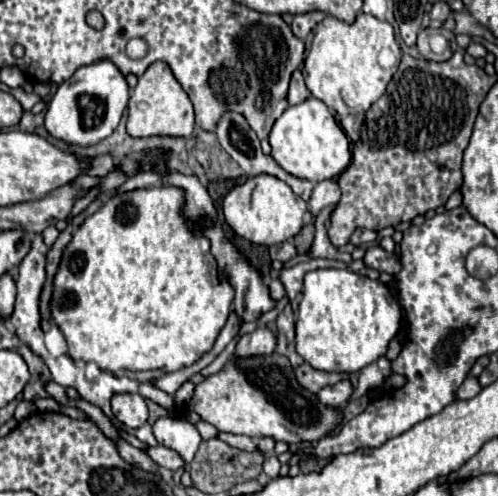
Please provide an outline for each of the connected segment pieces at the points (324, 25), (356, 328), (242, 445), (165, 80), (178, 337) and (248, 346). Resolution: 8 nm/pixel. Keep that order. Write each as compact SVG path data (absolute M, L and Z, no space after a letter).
M360 13L352 23L326 17L314 27L312 45L304 59L306 87L340 117L362 113L384 93L388 81L398 69L400 57L402 51L388 21L380 21L368 13Z
M316 269L306 273L302 301L296 315L296 351L320 371L358 373L378 357L386 355L388 343L400 329L400 305L390 295L388 287L348 269Z
M218 433L218 437L231 447L236 447L236 449L252 452L256 449L256 444L253 439L246 435L236 435L232 433Z
M164 61L152 63L138 85L132 91L128 101L128 133L132 137L150 137L150 135L172 135L172 137L190 137L194 129L194 109L190 97L182 85L174 79L170 67Z
M160 185L160 187L150 187L150 189L134 189L134 191L122 191L116 193L112 197L108 197L100 209L86 217L84 223L72 233L72 241L66 245L60 265L56 269L54 281L52 281L52 299L50 299L50 313L54 317L54 321L58 323L60 331L64 333L66 341L68 341L68 355L74 361L94 361L102 371L110 371L110 373L126 373L126 375L134 375L134 373L146 373L146 371L154 371L154 373L172 373L178 371L182 367L190 367L192 363L196 363L206 351L212 349L220 329L224 327L228 313L230 313L230 303L234 299L234 289L228 281L222 281L218 277L218 263L216 257L210 253L210 239L206 235L196 235L190 221L184 217L184 205L186 205L186 197L184 197L184 189L174 187L174 185Z
M270 325L258 327L252 333L246 333L240 337L238 347L236 347L236 355L242 355L242 357L270 355L276 349L276 339L278 339L278 333L274 327L270 327Z

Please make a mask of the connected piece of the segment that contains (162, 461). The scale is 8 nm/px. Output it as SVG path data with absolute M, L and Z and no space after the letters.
M156 445L156 447L146 447L146 453L150 455L150 459L154 463L158 463L160 467L166 467L170 471L176 471L178 467L184 467L182 459L178 459L178 455L174 455L174 451L162 447L162 445Z

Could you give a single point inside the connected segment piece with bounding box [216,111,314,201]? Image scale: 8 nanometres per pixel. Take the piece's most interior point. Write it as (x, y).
(235, 135)

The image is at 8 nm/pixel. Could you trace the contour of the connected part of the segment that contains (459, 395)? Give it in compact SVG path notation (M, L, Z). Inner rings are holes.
M468 375L468 379L456 391L456 399L472 399L474 395L478 395L480 389L482 389L482 385L478 383L478 379L472 379L472 375Z

